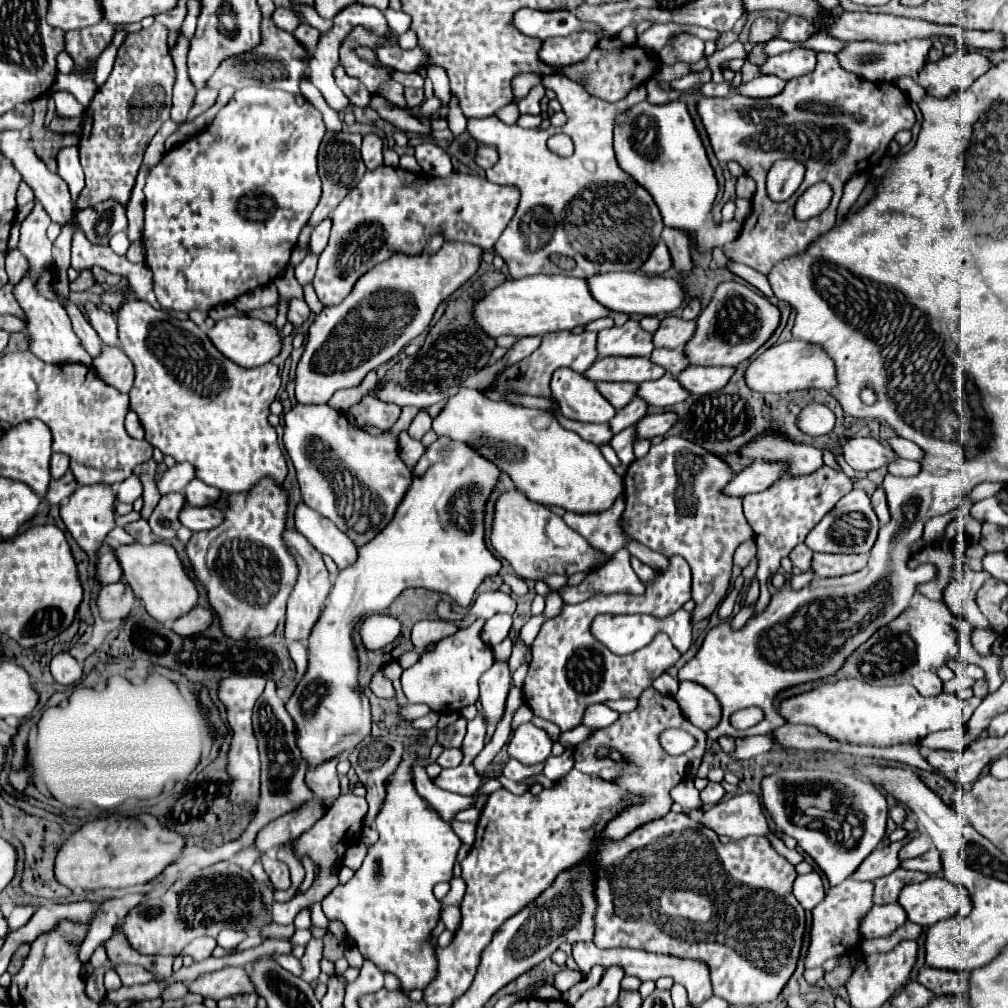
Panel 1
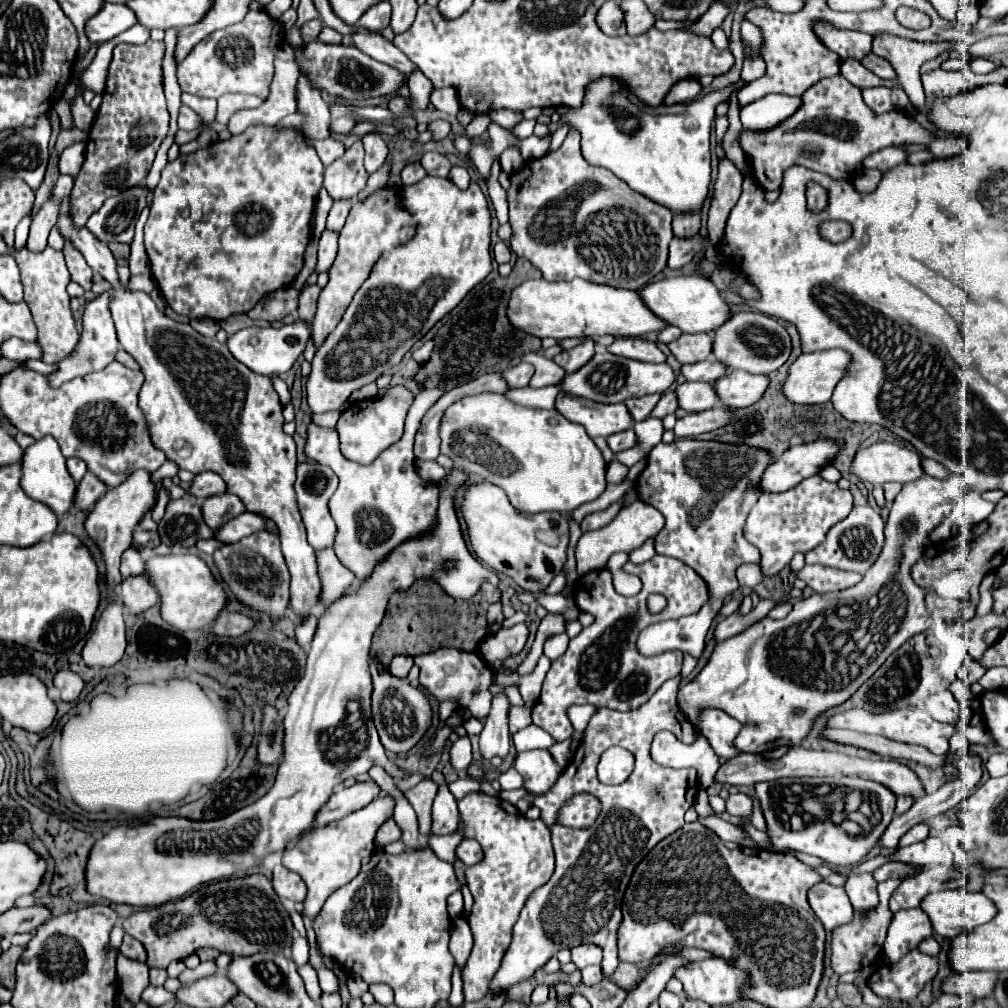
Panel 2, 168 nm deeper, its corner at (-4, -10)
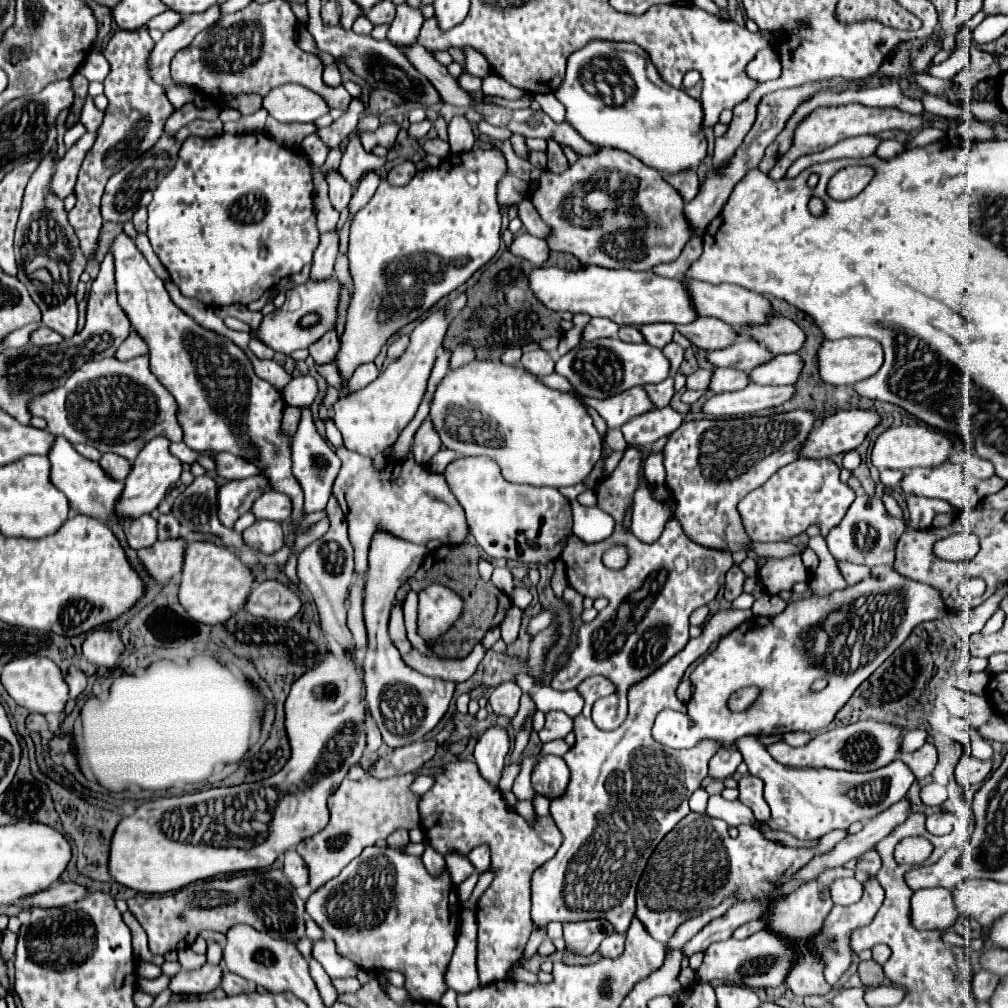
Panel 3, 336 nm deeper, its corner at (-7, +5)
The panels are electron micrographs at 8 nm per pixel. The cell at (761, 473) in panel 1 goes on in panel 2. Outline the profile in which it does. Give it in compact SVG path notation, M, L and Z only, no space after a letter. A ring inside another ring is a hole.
M817 440L803 446L791 446L773 464L765 468L755 488L759 492L781 494L801 484L801 480L817 474L821 466L833 460L837 450L839 444L833 440Z

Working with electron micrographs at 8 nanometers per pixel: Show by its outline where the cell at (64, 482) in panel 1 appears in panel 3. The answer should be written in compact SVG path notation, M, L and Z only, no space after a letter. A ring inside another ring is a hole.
M104 453L102 459L100 459L100 465L102 465L102 467L106 469L106 473L108 473L110 477L114 477L116 481L124 481L126 475L130 473L130 469L132 469L132 463L130 463L128 459L116 455L116 453Z

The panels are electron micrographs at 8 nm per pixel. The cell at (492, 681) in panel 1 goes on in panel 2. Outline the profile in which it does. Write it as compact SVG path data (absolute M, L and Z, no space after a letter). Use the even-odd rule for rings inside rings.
M503 692L493 694L491 698L491 710L485 720L483 732L479 734L479 748L483 758L493 756L507 756L511 734L509 734L509 698Z

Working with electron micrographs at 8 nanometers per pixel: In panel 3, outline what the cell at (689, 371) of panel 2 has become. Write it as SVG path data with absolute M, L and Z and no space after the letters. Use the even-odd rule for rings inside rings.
M740 337L730 347L708 353L708 361L714 367L734 367L742 371L752 371L754 367L760 367L770 359L774 359L774 355L752 337Z

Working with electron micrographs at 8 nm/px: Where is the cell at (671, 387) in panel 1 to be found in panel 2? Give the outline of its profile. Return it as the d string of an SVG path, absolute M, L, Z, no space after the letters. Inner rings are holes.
M683 382L675 386L675 396L679 408L685 412L703 412L719 406L719 398L711 384L707 382Z

